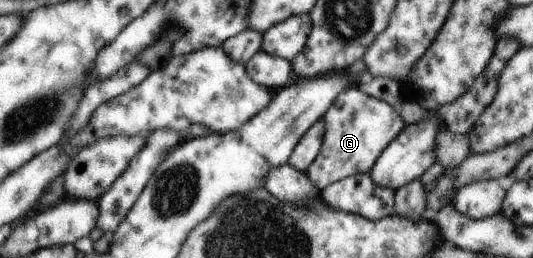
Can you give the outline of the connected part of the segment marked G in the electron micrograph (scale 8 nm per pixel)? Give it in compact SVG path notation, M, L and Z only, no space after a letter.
M345 87L334 98L325 114L320 153L307 167L305 174L319 189L348 176L368 173L387 146L405 126L398 110L386 102L364 95L357 87Z

